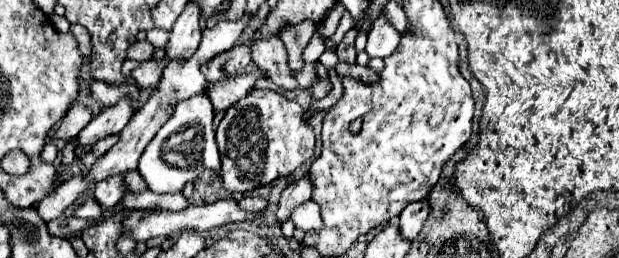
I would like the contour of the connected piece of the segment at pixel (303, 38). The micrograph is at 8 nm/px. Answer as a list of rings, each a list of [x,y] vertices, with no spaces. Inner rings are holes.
[[[300,23],[300,27],[290,27],[288,31],[284,31],[280,35],[280,39],[284,41],[284,45],[288,49],[288,63],[294,71],[300,71],[304,67],[302,53],[306,49],[306,45],[310,43],[314,31],[316,31],[314,23]]]

